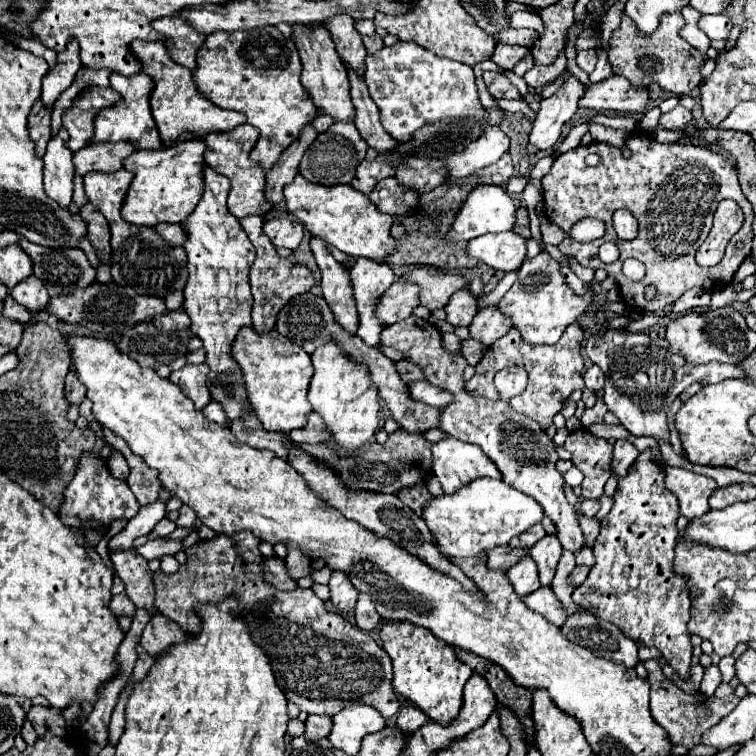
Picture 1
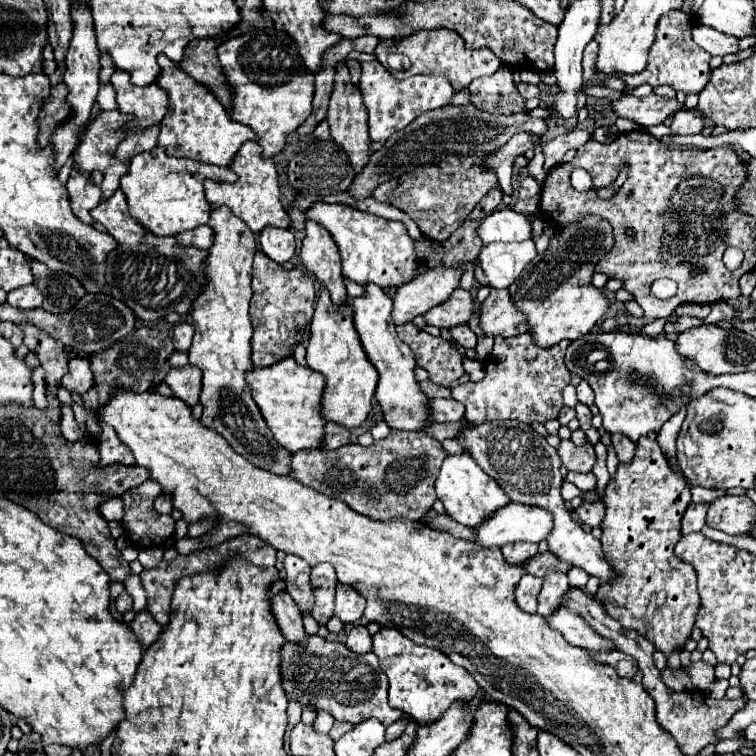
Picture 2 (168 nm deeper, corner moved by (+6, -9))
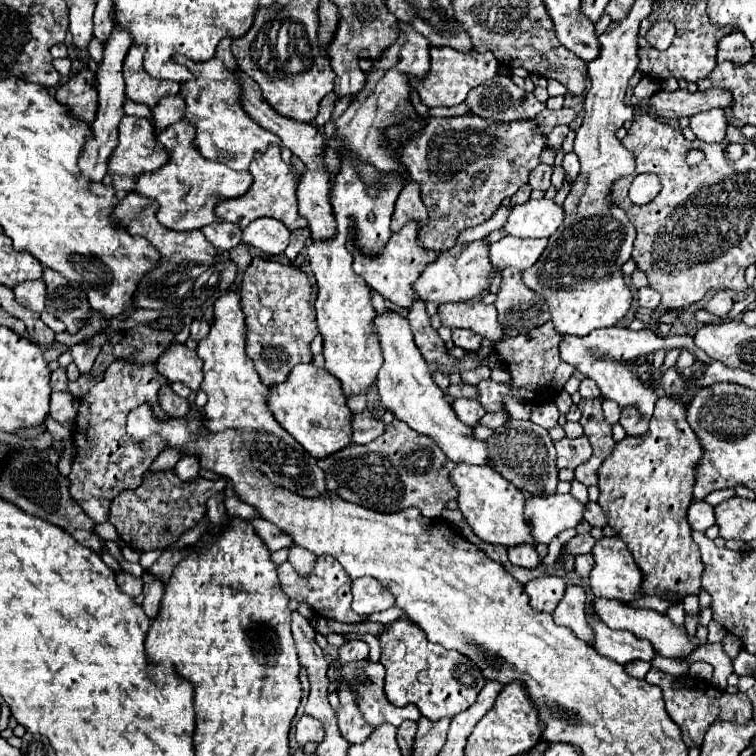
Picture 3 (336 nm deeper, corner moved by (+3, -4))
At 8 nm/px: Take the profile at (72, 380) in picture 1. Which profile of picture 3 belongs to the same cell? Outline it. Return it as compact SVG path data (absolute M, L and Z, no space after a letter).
M79 343L79 345L71 347L73 361L75 361L75 365L79 367L81 373L87 373L93 367L93 361L99 355L99 351L101 351L101 347L97 347L97 345L85 345L85 343Z

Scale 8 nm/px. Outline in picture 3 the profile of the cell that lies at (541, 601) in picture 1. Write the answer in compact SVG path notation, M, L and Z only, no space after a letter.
M589 613L587 619L595 631L595 649L599 655L609 657L621 665L631 661L651 661L657 655L649 641L637 639L629 631L613 631L605 627L605 623L597 621L593 613Z

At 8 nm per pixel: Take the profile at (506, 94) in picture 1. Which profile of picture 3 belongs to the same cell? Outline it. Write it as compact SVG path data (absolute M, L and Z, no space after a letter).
M495 75L483 85L471 89L465 101L475 115L495 121L533 119L545 109L533 93L519 89L507 75Z

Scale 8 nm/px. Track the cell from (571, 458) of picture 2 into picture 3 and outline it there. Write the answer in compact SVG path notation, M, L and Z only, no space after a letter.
M585 435L577 439L559 439L555 441L557 449L557 467L559 469L575 469L577 465L585 463L591 457L591 443Z

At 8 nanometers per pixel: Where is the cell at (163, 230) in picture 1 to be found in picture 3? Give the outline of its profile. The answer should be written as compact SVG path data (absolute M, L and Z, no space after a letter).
M215 223L215 225L207 225L205 229L201 229L203 235L207 237L207 241L221 251L229 251L233 247L237 247L241 243L241 227L237 223Z

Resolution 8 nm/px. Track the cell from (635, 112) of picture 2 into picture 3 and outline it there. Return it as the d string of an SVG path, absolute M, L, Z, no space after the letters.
M677 89L673 93L657 91L653 97L647 99L647 103L657 109L657 117L661 119L681 119L693 117L701 111L709 111L713 107L731 107L733 95L725 89L707 89L695 93L689 93L687 89Z

